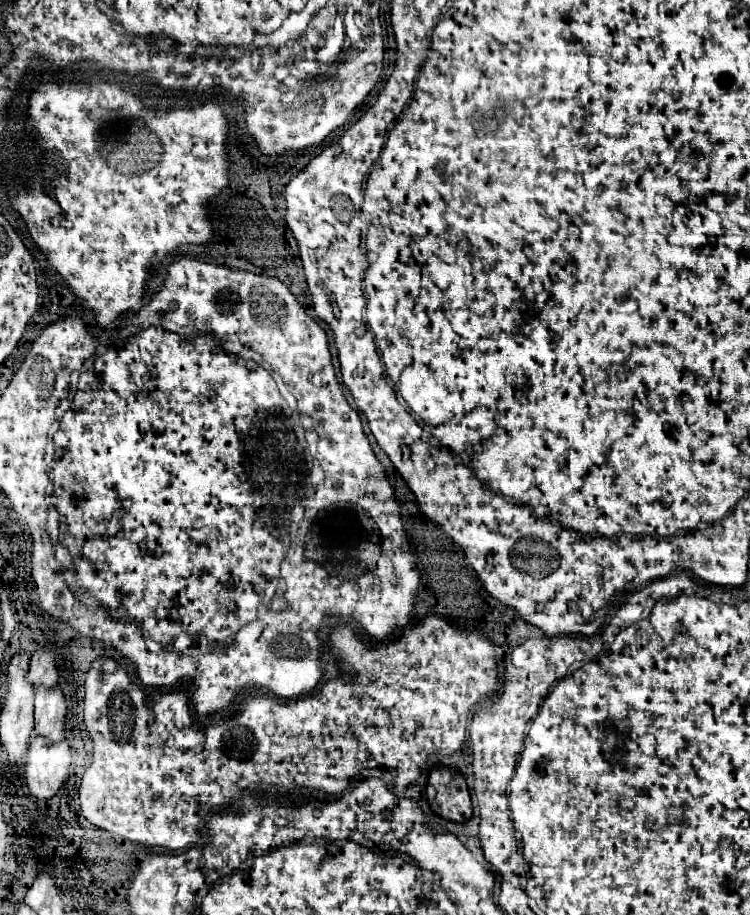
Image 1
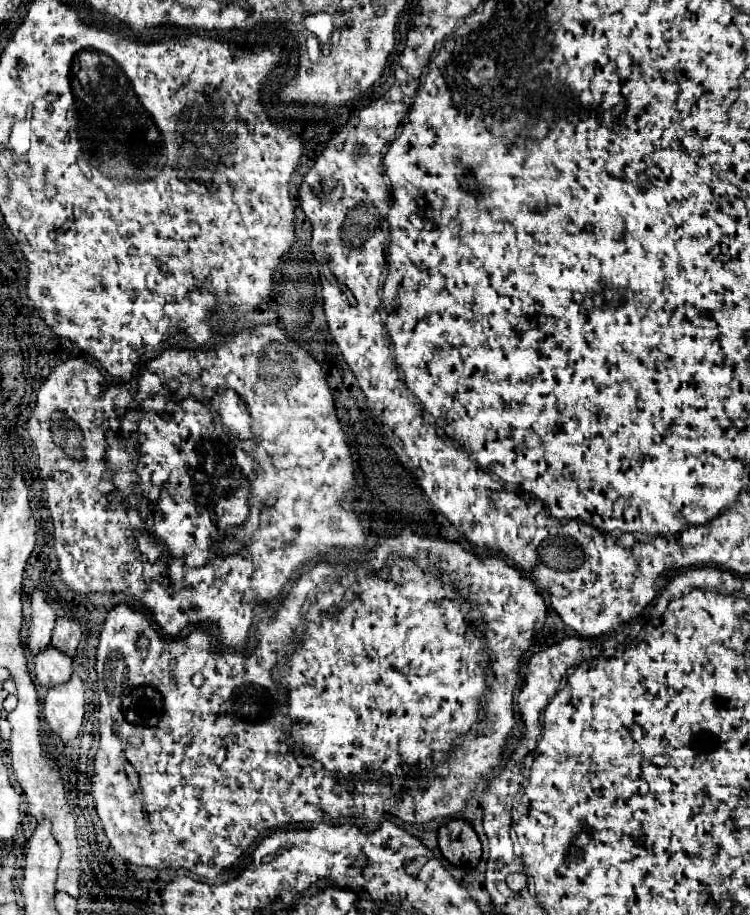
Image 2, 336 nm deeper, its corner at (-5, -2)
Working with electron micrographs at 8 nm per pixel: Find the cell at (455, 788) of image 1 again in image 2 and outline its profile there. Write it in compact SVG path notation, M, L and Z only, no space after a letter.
M451 820L439 828L439 850L453 866L477 866L481 860L481 842L465 820Z

